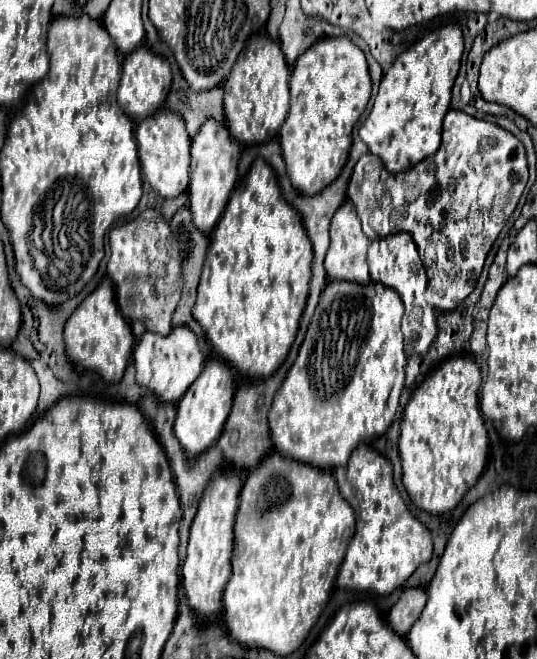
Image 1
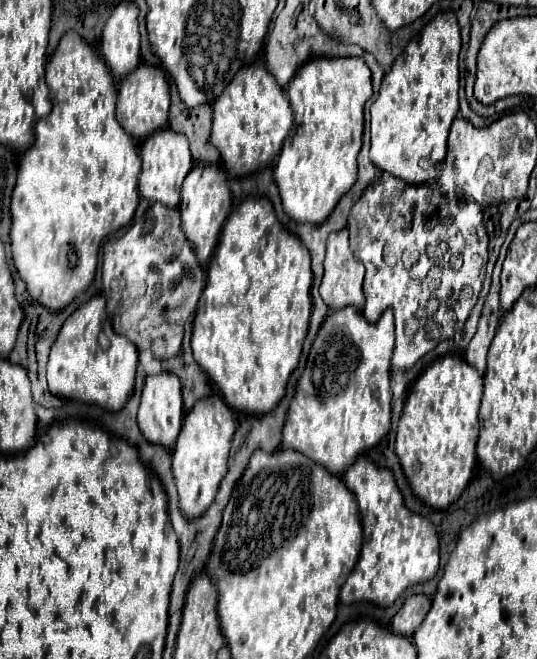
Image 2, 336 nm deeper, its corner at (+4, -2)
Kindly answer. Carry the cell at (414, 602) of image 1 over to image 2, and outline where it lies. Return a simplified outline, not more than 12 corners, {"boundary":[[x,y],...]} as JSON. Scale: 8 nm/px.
{"boundary":[[426,595],[406,597],[392,631],[412,637],[432,605]]}

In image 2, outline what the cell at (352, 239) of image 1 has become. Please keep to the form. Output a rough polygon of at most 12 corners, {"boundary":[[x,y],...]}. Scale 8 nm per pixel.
{"boundary":[[348,229],[326,243],[320,295],[332,309],[364,307],[364,265]]}

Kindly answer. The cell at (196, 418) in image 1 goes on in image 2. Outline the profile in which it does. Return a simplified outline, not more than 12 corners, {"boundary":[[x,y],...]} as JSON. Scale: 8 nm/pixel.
{"boundary":[[216,393],[172,449],[180,511],[202,515],[228,471],[236,423]]}

